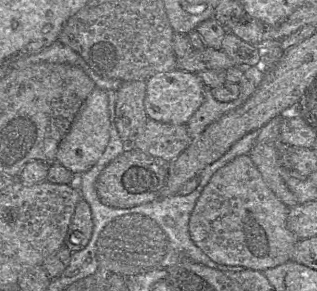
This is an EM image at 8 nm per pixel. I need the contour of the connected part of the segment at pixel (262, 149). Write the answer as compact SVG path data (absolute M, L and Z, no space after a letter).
M256 143L248 154L266 185L288 208L298 204L284 180L284 168L277 149L267 143Z

